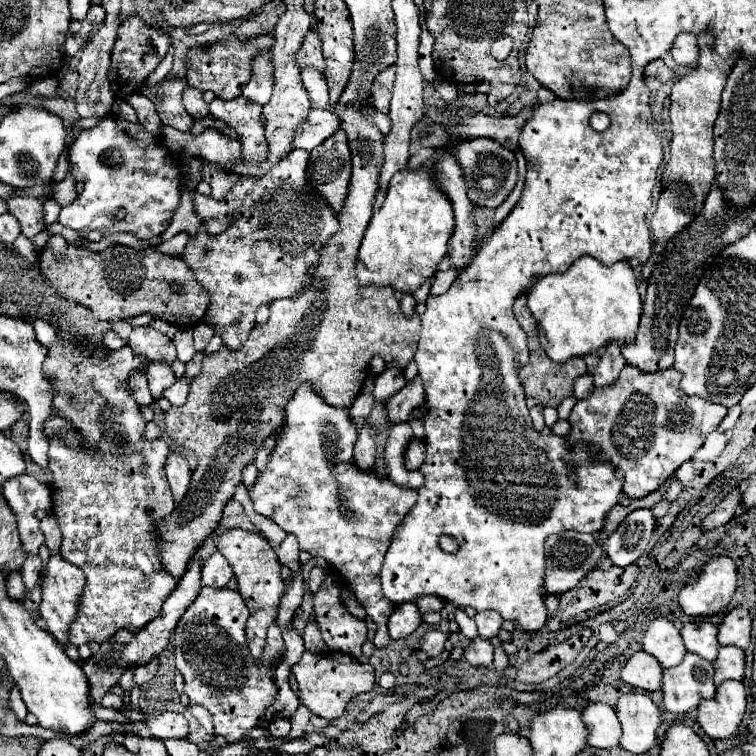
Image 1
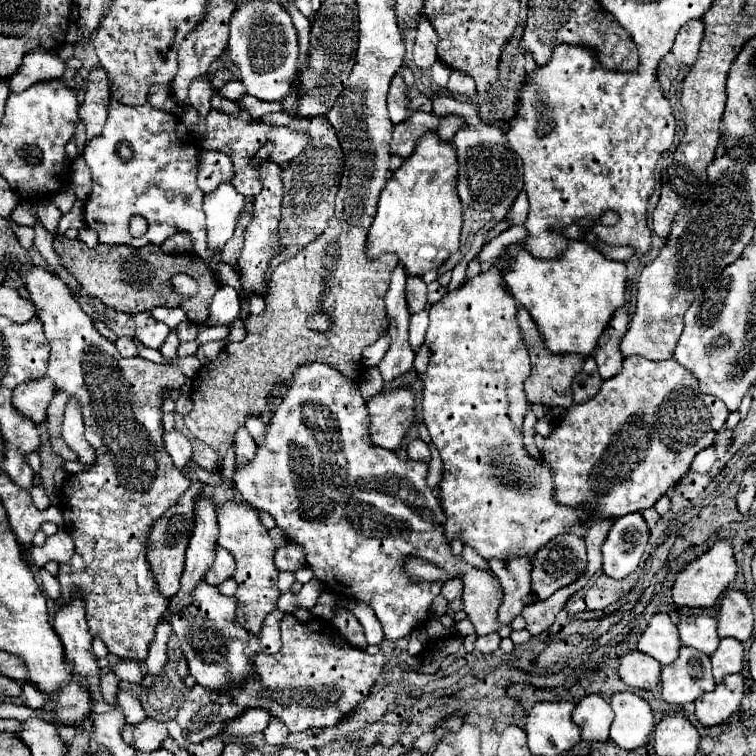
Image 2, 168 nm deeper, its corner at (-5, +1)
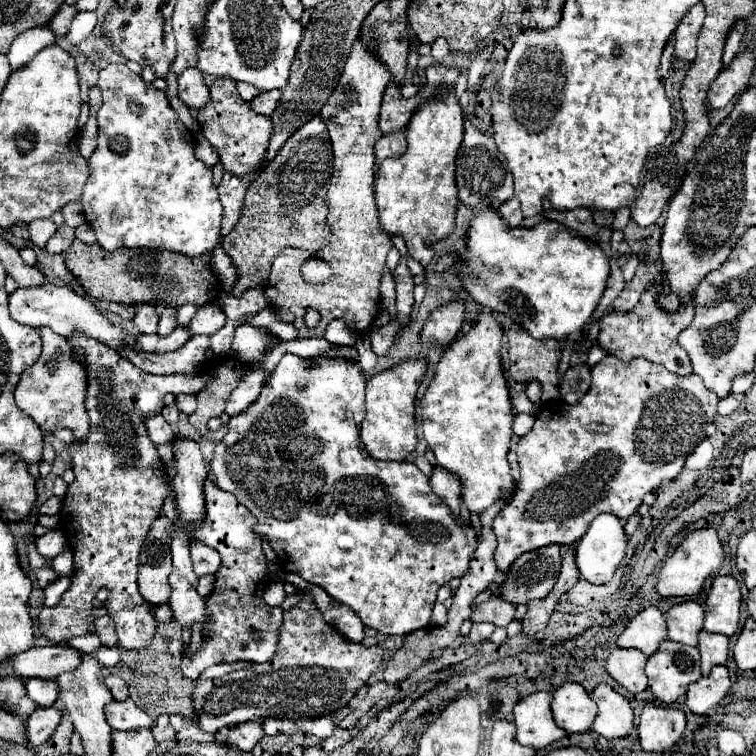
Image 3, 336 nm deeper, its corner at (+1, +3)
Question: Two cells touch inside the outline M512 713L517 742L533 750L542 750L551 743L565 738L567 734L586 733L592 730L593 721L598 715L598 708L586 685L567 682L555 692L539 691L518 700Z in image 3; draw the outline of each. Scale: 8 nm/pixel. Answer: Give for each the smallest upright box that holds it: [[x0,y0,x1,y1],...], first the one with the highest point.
[[551,682,598,734],[514,691,567,750]]

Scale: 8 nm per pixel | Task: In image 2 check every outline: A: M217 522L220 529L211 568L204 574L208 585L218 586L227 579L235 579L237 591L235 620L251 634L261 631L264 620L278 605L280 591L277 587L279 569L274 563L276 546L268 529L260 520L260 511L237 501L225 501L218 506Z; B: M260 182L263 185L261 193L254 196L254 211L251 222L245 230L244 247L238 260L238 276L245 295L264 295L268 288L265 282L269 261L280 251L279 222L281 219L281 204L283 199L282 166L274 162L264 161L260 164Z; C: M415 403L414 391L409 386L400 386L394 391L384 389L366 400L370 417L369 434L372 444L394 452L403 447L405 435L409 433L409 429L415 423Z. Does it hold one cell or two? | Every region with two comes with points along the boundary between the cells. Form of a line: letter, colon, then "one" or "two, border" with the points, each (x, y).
A: two, border (217, 546), (224, 548), (233, 558), (234, 570), (231, 575), (232, 577)
B: one
C: one

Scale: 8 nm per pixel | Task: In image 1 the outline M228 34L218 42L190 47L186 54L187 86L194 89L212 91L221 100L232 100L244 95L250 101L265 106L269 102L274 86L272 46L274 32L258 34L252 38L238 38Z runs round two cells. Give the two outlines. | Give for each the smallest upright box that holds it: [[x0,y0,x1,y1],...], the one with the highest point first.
[[186,32,275,100],[242,51,274,105]]

